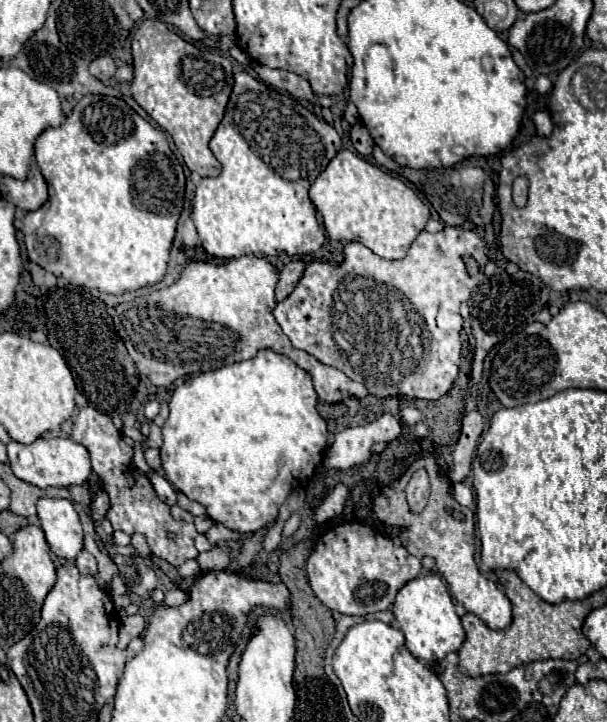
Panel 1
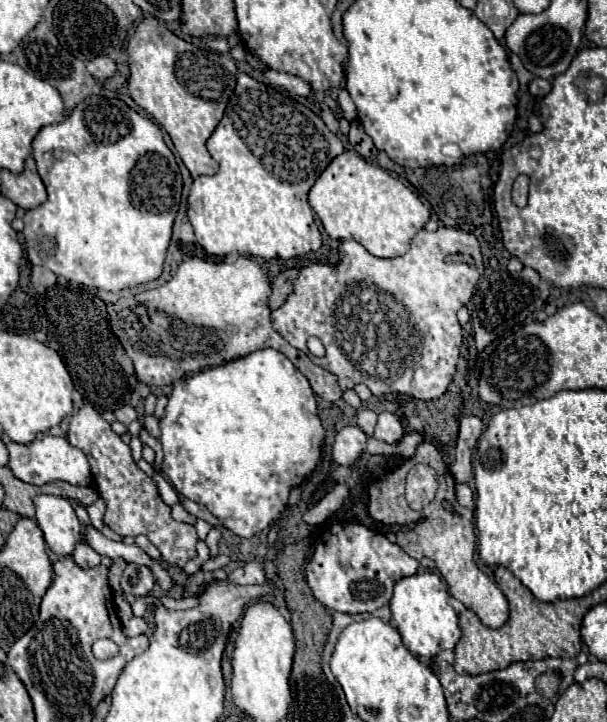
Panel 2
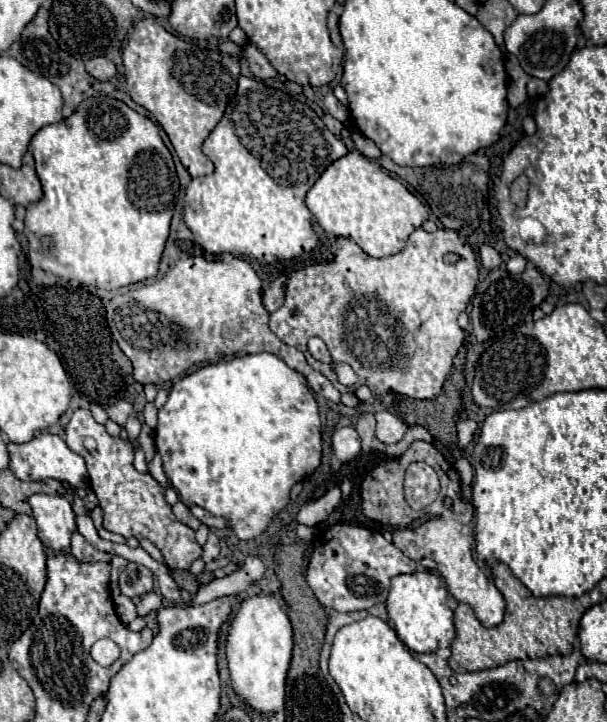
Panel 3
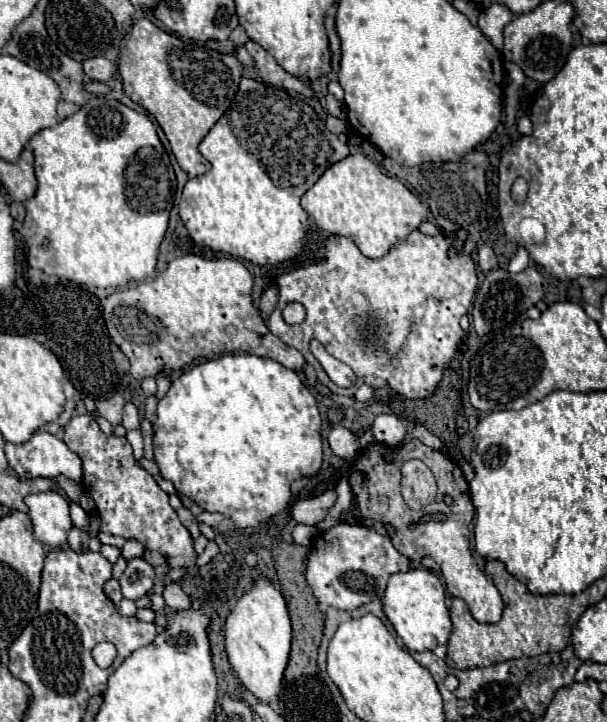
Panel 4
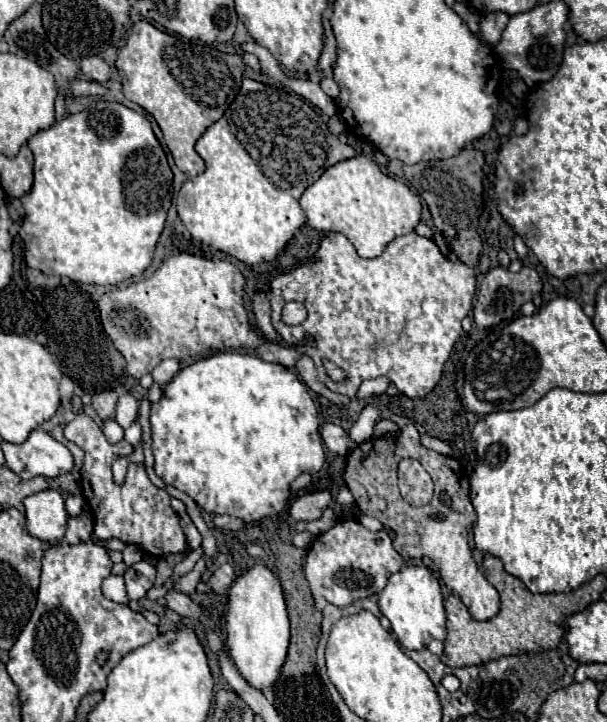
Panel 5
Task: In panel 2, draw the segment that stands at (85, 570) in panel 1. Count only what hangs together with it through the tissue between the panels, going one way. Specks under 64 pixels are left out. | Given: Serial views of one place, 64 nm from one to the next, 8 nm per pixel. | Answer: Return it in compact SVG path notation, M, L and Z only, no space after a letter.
M78 542L76 544L76 550L74 550L72 558L76 560L76 564L80 568L92 568L92 566L100 564L100 560L102 560L102 556L98 552L94 552L86 542Z

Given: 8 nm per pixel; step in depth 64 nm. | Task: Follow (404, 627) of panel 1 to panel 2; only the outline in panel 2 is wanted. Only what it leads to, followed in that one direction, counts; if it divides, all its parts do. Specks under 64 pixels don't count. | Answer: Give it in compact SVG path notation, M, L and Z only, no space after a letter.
M416 572L414 576L400 578L394 586L390 612L404 646L418 658L432 658L442 650L452 650L462 636L458 616L448 604L448 584L434 572Z

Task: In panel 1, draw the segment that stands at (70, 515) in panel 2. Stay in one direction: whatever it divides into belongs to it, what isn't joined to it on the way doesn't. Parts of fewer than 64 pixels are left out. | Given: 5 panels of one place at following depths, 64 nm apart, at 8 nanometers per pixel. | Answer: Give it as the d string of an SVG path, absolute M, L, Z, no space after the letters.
M40 498L36 508L50 550L58 558L76 558L82 550L82 524L74 504L64 498Z

